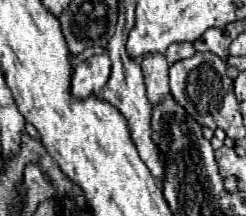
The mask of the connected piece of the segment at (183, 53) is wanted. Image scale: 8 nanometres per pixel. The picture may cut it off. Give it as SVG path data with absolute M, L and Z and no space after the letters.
M173 43L171 47L167 47L165 51L165 57L167 57L167 63L173 65L175 61L181 61L181 59L187 59L195 53L193 45L191 43Z

